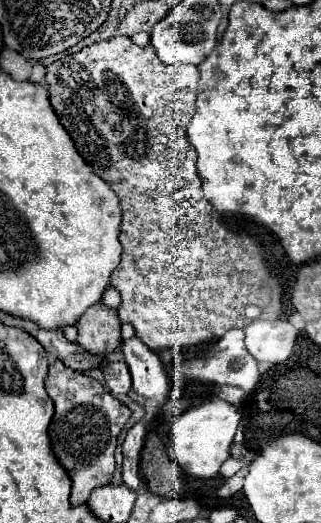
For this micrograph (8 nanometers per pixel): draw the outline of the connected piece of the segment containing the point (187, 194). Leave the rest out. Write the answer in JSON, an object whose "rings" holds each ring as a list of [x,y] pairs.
{"rings":[[[127,37],[119,39],[109,39],[103,43],[93,43],[79,53],[71,53],[61,57],[61,61],[53,61],[47,65],[47,89],[51,91],[51,105],[61,121],[61,125],[67,129],[71,139],[75,141],[77,151],[85,157],[85,161],[91,165],[93,173],[99,175],[119,197],[119,205],[123,211],[123,221],[121,221],[121,233],[119,241],[123,245],[123,255],[119,267],[111,275],[111,285],[119,289],[121,293],[121,305],[117,307],[119,319],[125,323],[131,323],[135,327],[135,335],[149,347],[149,349],[167,349],[167,347],[189,347],[189,345],[199,345],[199,343],[209,343],[217,341],[225,331],[229,329],[241,329],[245,327],[245,307],[247,305],[257,305],[257,307],[267,307],[271,301],[271,289],[267,285],[269,281],[269,271],[263,263],[263,255],[255,239],[251,239],[245,231],[233,231],[229,225],[221,219],[221,215],[211,207],[211,203],[205,199],[203,189],[201,189],[201,179],[197,175],[197,151],[187,139],[187,125],[195,113],[195,99],[197,99],[197,81],[199,81],[198,66],[191,64],[167,65],[163,63],[155,49],[149,47],[139,47],[131,43]]]}

